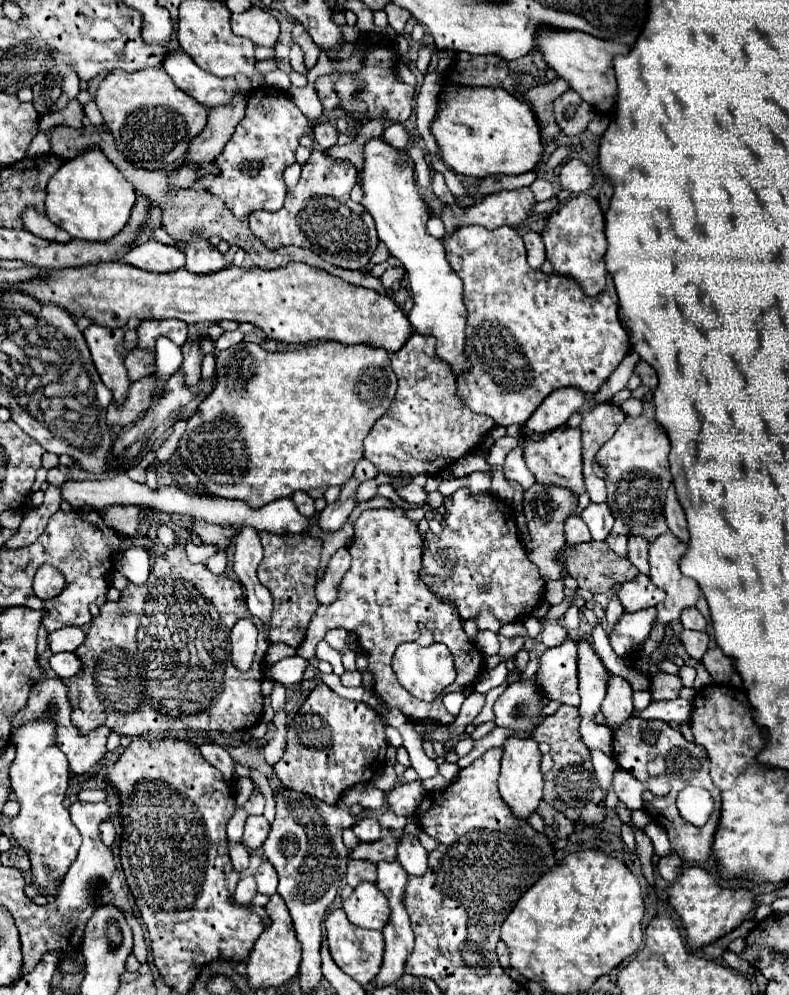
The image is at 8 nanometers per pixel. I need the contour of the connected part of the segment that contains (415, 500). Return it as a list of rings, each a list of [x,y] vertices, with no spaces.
[[[409,483],[407,487],[399,487],[397,495],[407,501],[407,503],[413,503],[413,505],[421,505],[425,499],[427,499],[427,493],[423,491],[423,487],[415,485],[415,483]]]

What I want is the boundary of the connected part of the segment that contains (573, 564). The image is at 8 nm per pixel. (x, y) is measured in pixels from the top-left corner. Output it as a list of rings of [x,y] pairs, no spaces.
[[[589,541],[579,547],[565,547],[567,569],[577,579],[579,589],[591,593],[609,593],[615,583],[625,583],[637,577],[637,569],[629,559],[615,555],[605,541]]]

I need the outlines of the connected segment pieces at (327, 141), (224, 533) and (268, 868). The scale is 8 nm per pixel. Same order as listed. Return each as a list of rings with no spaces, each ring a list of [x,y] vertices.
[[[319,121],[313,125],[313,139],[323,151],[327,151],[329,147],[333,147],[337,143],[337,135],[339,135],[339,131],[331,121]]]
[[[193,519],[193,533],[203,545],[215,545],[217,551],[227,551],[235,531],[237,527],[219,527],[213,523],[203,523],[201,519]]]
[[[263,861],[263,865],[257,869],[257,891],[265,895],[275,895],[277,891],[277,871],[269,861]]]

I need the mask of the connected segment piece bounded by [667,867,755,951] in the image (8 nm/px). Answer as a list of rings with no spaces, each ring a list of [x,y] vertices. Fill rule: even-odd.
[[[699,867],[685,869],[679,881],[675,885],[669,885],[667,895],[669,905],[677,911],[687,931],[687,947],[691,951],[699,951],[701,947],[721,939],[723,935],[731,933],[737,925],[741,925],[741,919],[751,911],[755,899],[755,893],[747,889],[721,889],[715,879]]]

